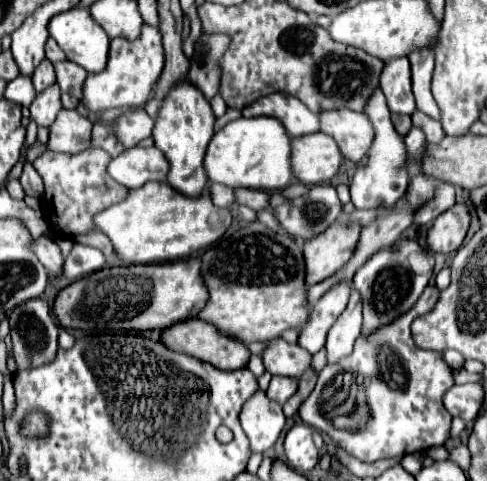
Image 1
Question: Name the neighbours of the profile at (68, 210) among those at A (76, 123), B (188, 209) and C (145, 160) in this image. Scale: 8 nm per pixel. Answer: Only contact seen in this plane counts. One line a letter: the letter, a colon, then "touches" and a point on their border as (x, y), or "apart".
A: touches (68, 152)
B: touches (106, 208)
C: touches (113, 179)

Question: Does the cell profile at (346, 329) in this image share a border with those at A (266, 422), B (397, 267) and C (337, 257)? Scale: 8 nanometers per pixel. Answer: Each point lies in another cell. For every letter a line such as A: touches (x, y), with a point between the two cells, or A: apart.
A: apart
B: touches (362, 306)
C: apart

